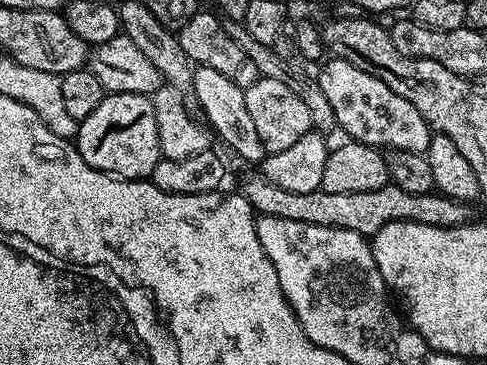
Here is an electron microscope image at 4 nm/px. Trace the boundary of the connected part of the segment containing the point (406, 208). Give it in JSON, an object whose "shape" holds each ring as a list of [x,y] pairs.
{"shape":[[[255,174],[244,178],[241,195],[247,199],[249,206],[259,216],[289,218],[289,222],[309,222],[309,226],[353,230],[368,238],[375,236],[377,230],[389,226],[391,222],[457,228],[460,224],[468,223],[469,220],[468,205],[462,200],[441,196],[435,190],[425,194],[409,194],[409,190],[401,190],[390,182],[381,190],[369,190],[365,194],[329,194],[322,188],[313,190],[309,194],[297,194],[293,190],[285,190],[282,186],[274,185],[261,174]]]}

